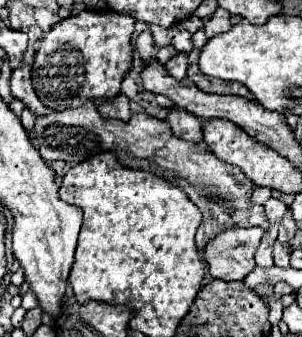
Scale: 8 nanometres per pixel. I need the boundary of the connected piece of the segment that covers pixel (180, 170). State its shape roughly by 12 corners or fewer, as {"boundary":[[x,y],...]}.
{"boundary":[[89,100],[39,116],[45,162],[115,152],[179,186],[203,212],[205,244],[269,226],[253,182],[145,112],[105,120]]}

